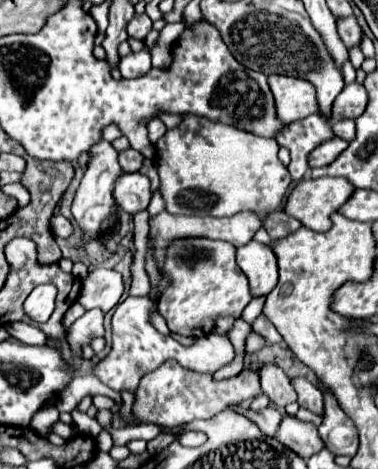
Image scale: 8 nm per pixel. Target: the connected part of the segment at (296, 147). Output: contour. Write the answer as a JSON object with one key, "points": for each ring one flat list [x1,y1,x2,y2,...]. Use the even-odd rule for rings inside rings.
{"points":[[315,112,301,122,293,122,285,126,285,130,277,136,277,142,291,152,293,162,289,164,289,172,295,182,299,182,309,170,307,164,309,152,331,138,335,138,331,120,321,112]]}

